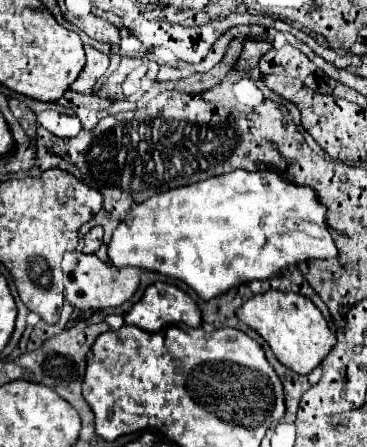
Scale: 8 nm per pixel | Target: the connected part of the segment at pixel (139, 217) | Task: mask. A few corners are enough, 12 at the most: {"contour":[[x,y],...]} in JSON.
{"contour":[[276,170],[136,204],[114,266],[202,300],[338,258],[326,208]]}

